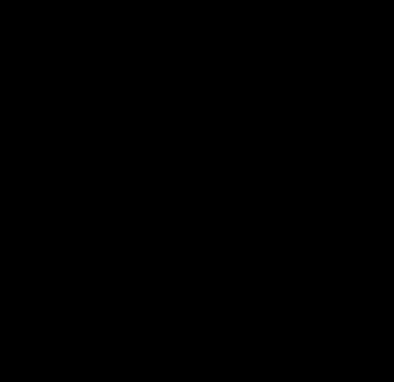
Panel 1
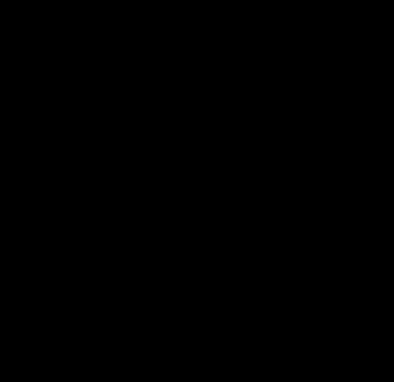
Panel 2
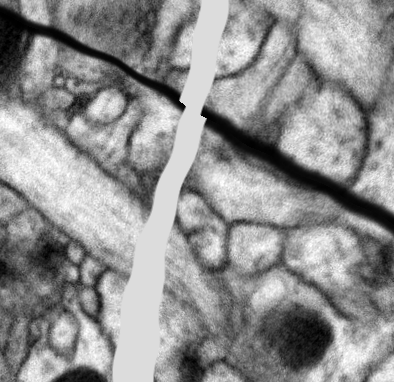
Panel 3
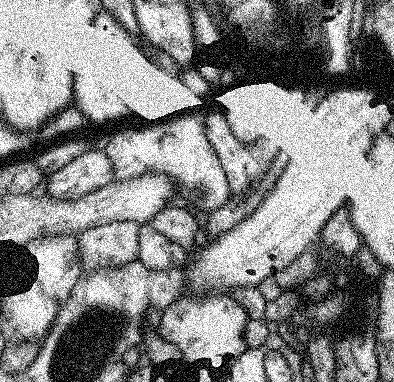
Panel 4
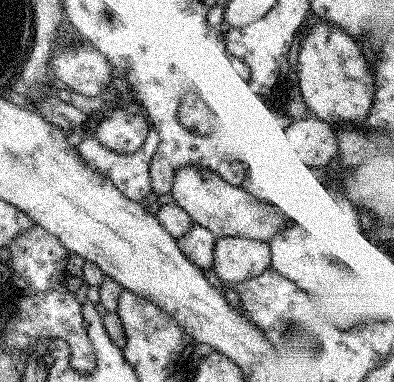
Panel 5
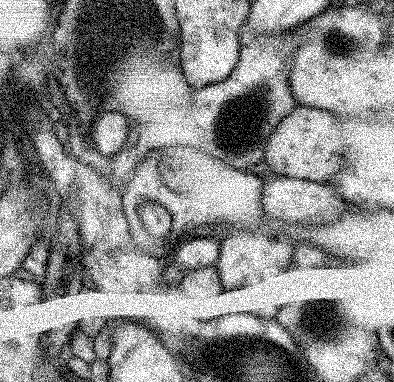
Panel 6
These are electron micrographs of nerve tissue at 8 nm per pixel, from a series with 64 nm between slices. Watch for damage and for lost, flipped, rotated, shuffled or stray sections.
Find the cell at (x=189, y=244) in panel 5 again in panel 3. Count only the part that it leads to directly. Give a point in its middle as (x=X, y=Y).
(x=212, y=249)

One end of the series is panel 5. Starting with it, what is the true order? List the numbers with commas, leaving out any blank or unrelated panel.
5, 3, 4, 6

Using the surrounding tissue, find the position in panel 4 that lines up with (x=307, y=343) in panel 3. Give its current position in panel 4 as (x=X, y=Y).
(x=72, y=369)

